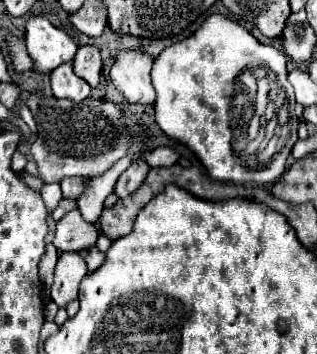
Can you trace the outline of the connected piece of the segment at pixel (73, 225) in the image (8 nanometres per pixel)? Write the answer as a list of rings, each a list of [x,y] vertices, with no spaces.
[[[71,210],[57,222],[53,246],[61,252],[87,250],[87,246],[93,246],[97,242],[99,234],[99,228],[91,222],[85,222],[79,210]]]

